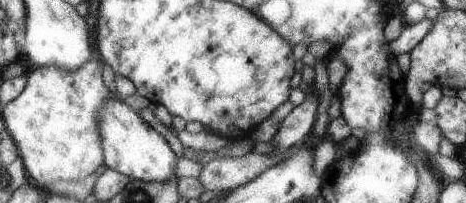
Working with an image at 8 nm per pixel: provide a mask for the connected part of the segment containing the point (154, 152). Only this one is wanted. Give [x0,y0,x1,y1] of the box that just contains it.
[100,94,178,183]

